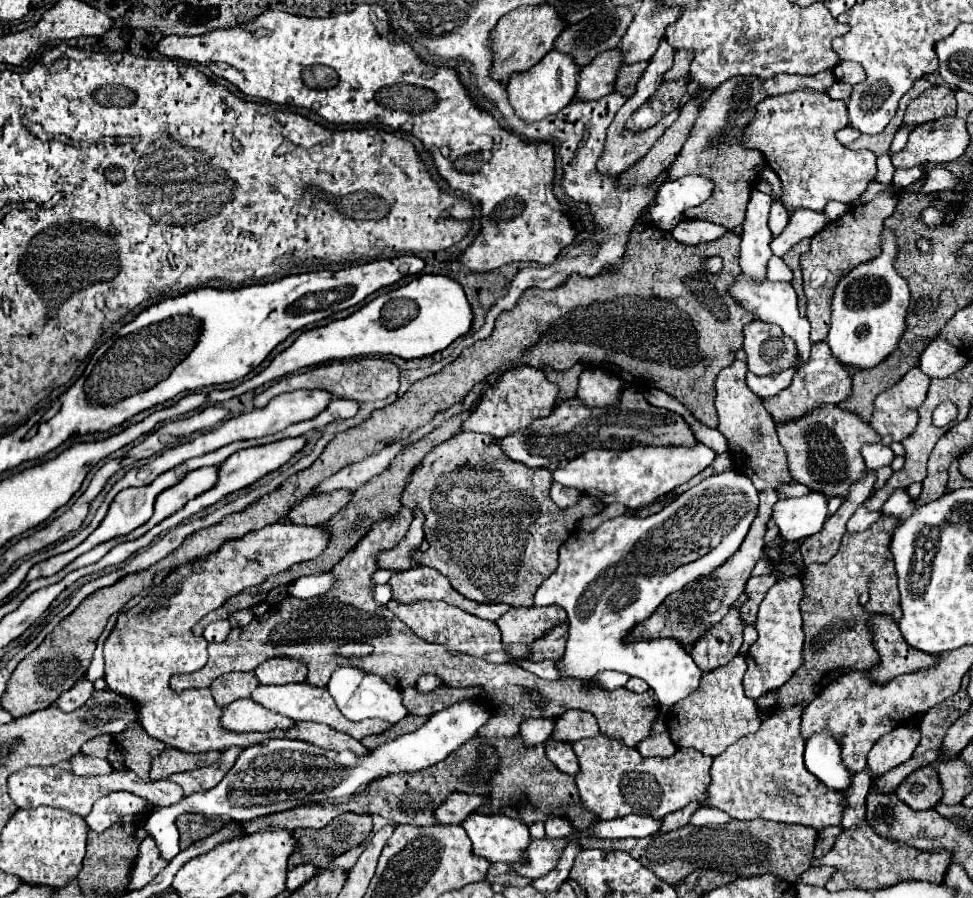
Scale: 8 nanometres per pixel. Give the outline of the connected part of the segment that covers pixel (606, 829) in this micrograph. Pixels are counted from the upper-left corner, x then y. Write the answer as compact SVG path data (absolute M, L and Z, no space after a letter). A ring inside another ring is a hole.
M625 815L611 821L599 821L593 825L591 835L597 839L619 839L619 837L649 837L661 829L663 819L649 819L647 815Z

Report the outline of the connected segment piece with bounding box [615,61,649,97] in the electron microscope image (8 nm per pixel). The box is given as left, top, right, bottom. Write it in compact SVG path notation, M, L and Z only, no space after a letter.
M641 61L635 65L623 65L619 71L619 77L617 77L617 83L615 83L615 91L625 97L631 97L637 87L637 79L643 75L647 65L649 65L649 61Z

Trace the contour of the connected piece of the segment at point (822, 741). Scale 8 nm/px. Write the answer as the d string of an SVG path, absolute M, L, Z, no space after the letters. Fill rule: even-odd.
M827 731L807 739L805 767L829 789L845 789L853 777L853 773L843 765L841 743L837 743Z

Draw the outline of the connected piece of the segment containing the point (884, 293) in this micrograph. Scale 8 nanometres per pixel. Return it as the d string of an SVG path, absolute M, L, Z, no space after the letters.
M883 231L881 247L883 253L877 259L861 263L851 273L847 273L839 281L833 295L833 315L827 343L839 363L855 367L857 371L873 369L883 363L897 349L897 343L905 333L905 315L911 295L907 281L897 275L893 267L893 259L897 255L893 231Z

